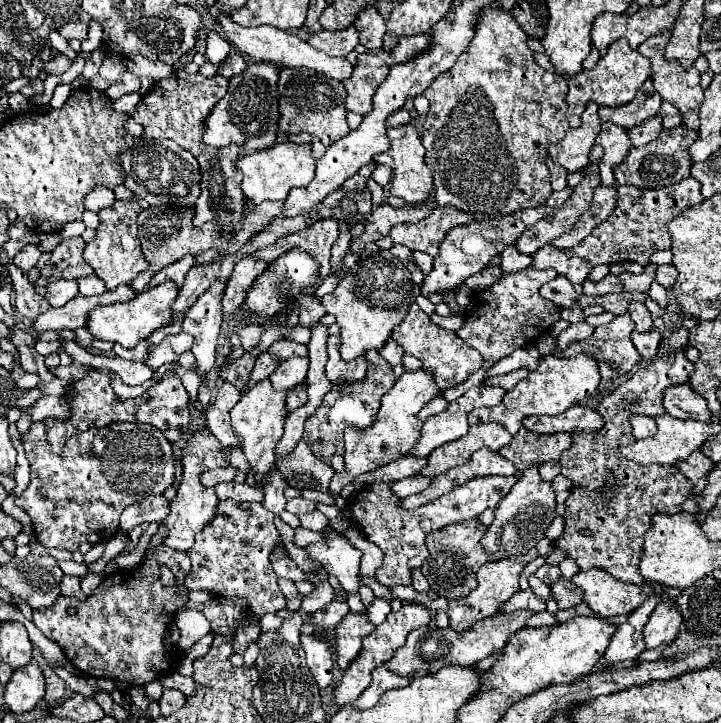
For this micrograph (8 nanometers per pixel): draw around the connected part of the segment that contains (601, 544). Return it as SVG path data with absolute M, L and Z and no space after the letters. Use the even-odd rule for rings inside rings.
M620 418L606 420L608 424L602 428L608 428L608 436L604 436L604 440L598 432L574 430L572 448L564 450L560 456L560 472L570 478L574 486L566 500L566 526L562 536L554 542L554 548L574 560L580 570L600 568L622 582L644 584L638 562L644 542L642 536L652 526L650 518L654 514L680 512L692 486L674 466L638 466L620 456L620 450L610 450L612 434L620 438L620 428L624 428L626 422ZM584 530L592 532L592 536L582 534Z

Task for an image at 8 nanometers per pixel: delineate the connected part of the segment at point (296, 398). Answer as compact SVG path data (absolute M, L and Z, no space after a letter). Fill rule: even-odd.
M304 388L302 390L290 390L288 396L286 396L286 410L288 410L288 414L294 412L296 408L304 406L306 402L308 402L308 396L306 396Z

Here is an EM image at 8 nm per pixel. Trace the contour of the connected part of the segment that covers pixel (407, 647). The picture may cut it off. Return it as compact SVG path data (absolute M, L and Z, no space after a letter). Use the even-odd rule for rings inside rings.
M516 610L512 614L494 614L490 618L484 618L480 620L478 624L474 624L472 630L468 632L456 632L452 628L438 628L438 626L426 626L426 628L418 628L414 632L408 634L408 640L402 648L398 648L392 656L392 660L386 660L384 666L390 670L390 672L396 672L398 676L402 678L412 678L414 674L430 674L430 672L436 672L448 664L460 664L460 666L470 666L470 664L476 664L480 660L484 660L486 656L494 654L496 650L504 648L508 638L524 628L526 620L532 616L532 612L526 612L526 610Z

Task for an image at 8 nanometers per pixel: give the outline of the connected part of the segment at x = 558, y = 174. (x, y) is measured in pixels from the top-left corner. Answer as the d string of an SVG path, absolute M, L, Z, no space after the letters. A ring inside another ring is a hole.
M550 156L546 159L546 165L550 168L550 174L552 174L552 188L554 190L564 190L568 184L566 184L566 174L564 168L560 168L558 164L554 164Z

